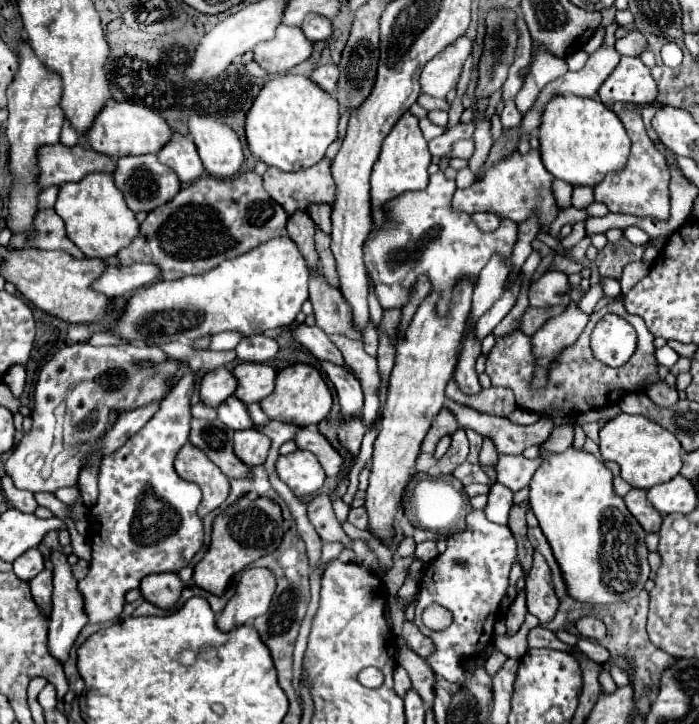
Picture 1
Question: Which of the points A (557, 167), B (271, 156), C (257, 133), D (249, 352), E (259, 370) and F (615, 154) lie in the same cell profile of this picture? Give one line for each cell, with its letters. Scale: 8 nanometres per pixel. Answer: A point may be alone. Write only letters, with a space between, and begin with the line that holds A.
A F
B C
D
E

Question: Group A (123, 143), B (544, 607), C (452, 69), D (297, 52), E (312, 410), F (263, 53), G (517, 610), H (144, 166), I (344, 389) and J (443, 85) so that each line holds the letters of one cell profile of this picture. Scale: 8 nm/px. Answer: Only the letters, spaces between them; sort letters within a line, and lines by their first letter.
A
B
C J
D F
E
G
H
I

